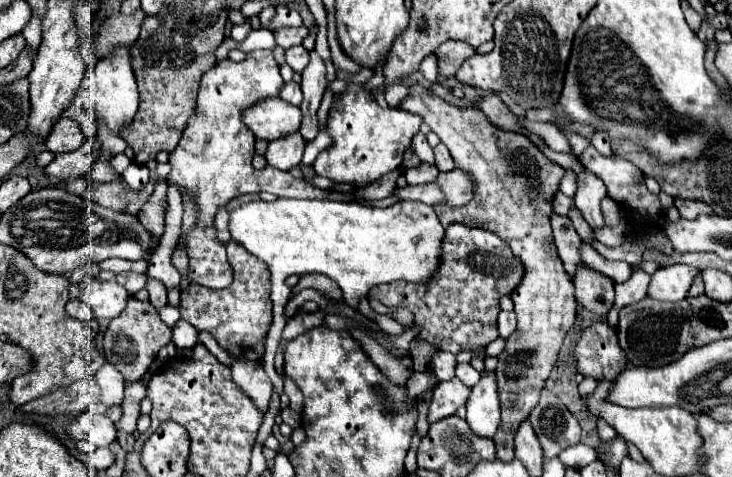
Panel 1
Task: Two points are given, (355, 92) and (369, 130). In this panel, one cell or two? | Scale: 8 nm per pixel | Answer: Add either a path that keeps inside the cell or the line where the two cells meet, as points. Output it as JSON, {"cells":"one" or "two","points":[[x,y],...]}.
{"cells":"one","points":[[361,110]]}

